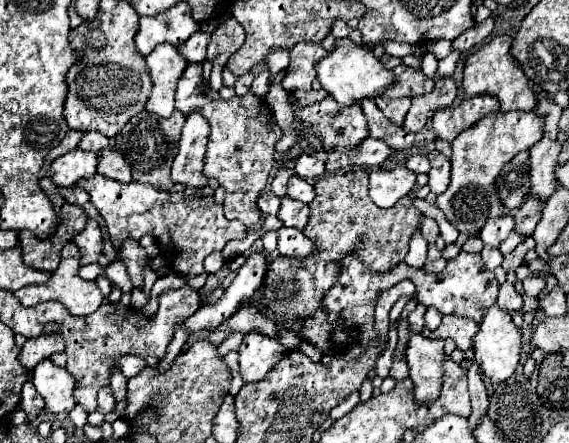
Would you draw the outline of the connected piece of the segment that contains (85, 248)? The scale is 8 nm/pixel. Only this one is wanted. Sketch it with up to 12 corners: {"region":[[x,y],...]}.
{"region":[[89,220],[73,240],[83,264],[95,264],[103,252],[101,228]]}

